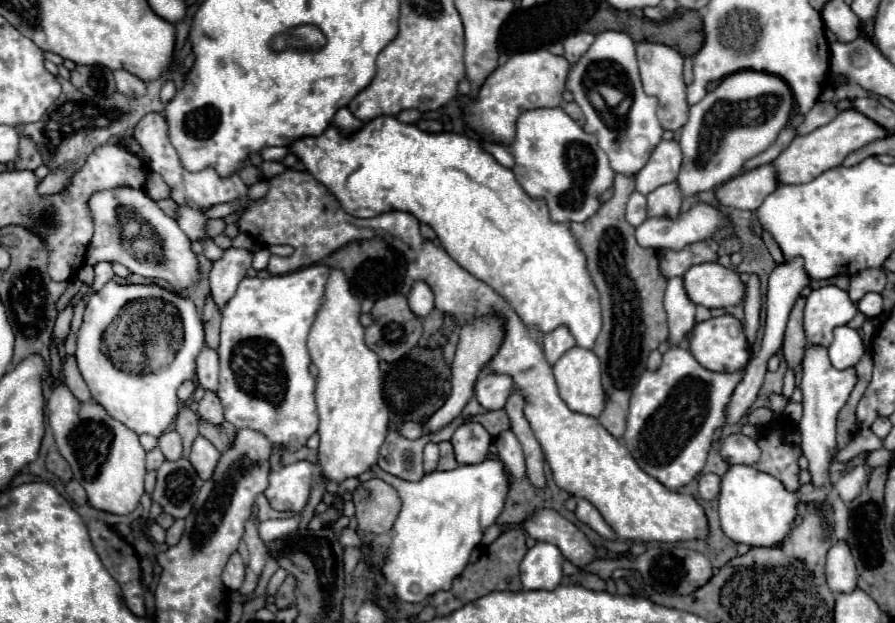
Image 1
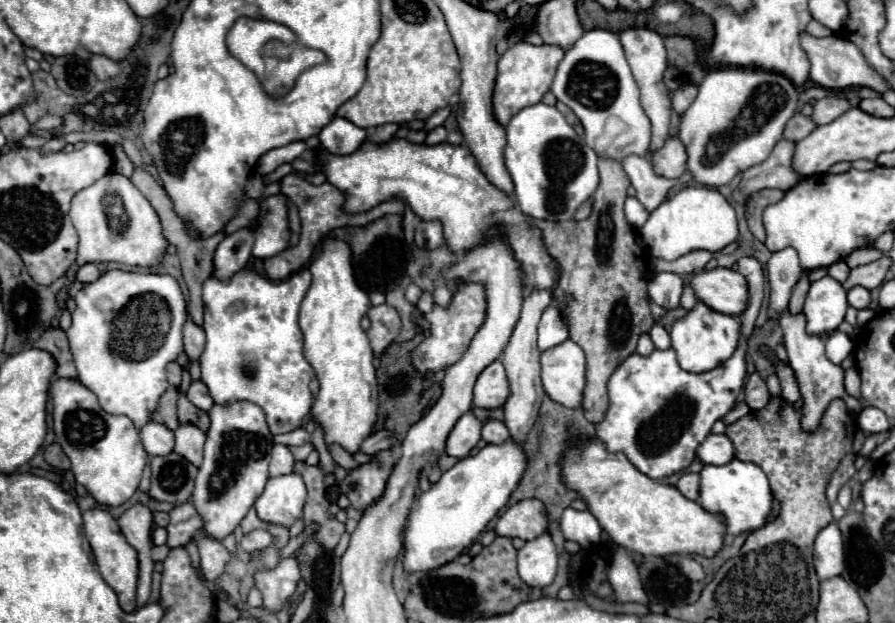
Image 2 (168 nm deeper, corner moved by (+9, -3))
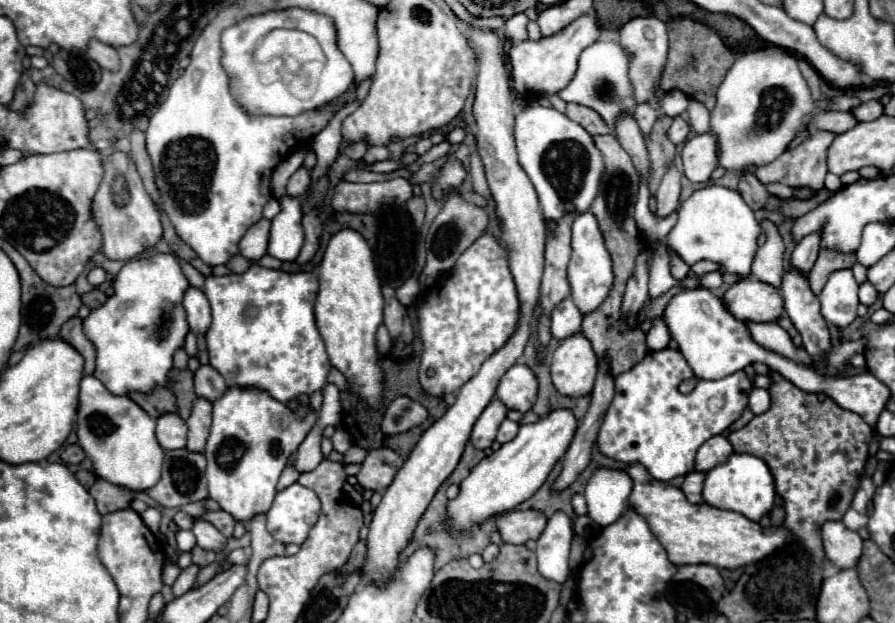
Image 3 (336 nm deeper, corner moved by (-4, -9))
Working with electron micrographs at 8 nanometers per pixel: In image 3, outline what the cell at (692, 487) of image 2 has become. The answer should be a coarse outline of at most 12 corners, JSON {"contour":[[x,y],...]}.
{"contour":[[705,473],[685,475],[681,491],[689,503],[703,503],[701,491]]}

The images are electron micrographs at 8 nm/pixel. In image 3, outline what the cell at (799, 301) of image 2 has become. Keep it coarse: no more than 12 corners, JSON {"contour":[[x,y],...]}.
{"contour":[[821,249],[809,271],[813,293],[821,293],[827,277],[857,263],[855,253]]}

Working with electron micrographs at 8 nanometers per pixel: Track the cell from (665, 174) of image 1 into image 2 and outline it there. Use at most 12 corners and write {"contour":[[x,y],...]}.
{"contour":[[678,137],[650,153],[654,173],[680,177],[686,149]]}

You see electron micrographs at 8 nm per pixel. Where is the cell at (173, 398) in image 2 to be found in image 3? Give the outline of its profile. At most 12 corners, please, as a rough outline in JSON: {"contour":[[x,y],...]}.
{"contour":[[167,387],[151,393],[131,391],[131,399],[149,415],[175,413],[175,397]]}

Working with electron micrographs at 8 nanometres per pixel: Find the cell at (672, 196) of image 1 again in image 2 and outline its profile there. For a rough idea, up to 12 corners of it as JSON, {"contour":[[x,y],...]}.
{"contour":[[646,157],[622,161],[636,199],[652,213],[668,189],[692,183],[692,175],[658,177]]}

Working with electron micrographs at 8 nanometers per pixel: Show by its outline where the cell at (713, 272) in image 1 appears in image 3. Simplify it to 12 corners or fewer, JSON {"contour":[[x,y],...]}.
{"contour":[[755,277],[723,293],[741,321],[771,323],[783,315],[779,289]]}

